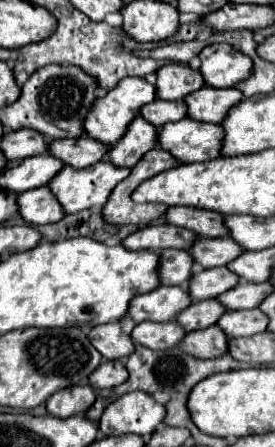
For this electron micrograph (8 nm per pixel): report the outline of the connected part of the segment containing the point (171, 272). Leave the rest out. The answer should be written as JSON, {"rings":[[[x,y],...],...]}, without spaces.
{"rings":[[[165,249],[159,255],[157,275],[161,285],[183,285],[191,277],[193,259],[187,251],[181,249]]]}

